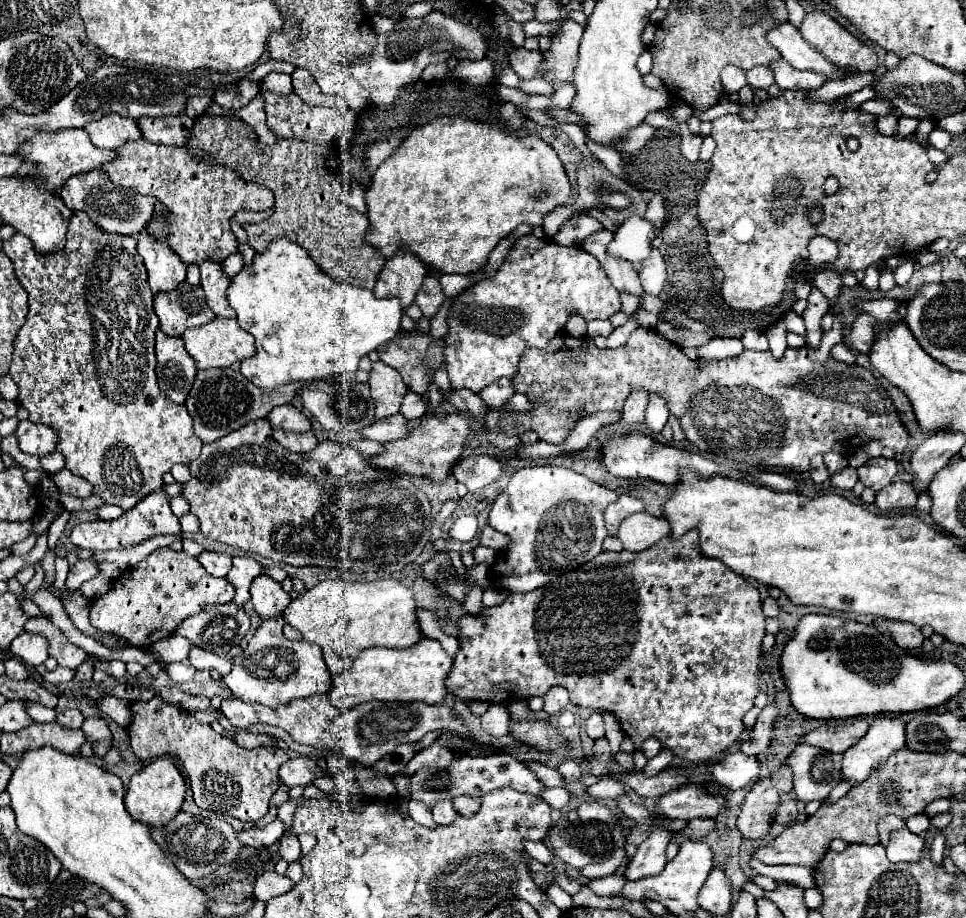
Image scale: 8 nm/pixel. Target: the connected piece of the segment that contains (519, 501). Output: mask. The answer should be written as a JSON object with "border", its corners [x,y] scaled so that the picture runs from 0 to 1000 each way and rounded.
{"border":[[[551,508],[536,512],[524,534],[513,542],[509,556],[507,556],[507,573],[516,580],[522,580],[530,586],[530,595],[516,606],[511,614],[511,636],[518,641],[524,641],[526,645],[549,645],[563,636],[567,636],[578,625],[592,623],[596,617],[602,617],[605,612],[617,608],[621,601],[625,601],[625,586],[629,584],[625,575],[625,556],[631,547],[638,547],[640,536],[629,534],[623,527],[617,527],[609,523],[607,519],[600,519],[588,510],[580,508]]]}

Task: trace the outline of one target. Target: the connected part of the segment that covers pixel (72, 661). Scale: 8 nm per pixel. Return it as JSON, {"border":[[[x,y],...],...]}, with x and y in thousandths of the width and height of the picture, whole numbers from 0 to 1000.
{"border":[[[31,673],[25,682],[27,688],[33,691],[43,691],[50,697],[50,712],[54,717],[58,717],[60,725],[68,725],[79,730],[87,719],[89,719],[89,710],[77,702],[70,699],[70,695],[62,688],[62,684],[58,684],[50,673]]]}

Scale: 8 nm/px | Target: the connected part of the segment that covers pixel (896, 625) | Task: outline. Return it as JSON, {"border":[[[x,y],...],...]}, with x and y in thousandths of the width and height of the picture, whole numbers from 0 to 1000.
{"border":[[[907,673],[905,682],[917,686],[928,697],[928,702],[940,710],[948,710],[954,704],[957,693],[952,684],[944,682],[942,678],[919,678],[917,673]]]}

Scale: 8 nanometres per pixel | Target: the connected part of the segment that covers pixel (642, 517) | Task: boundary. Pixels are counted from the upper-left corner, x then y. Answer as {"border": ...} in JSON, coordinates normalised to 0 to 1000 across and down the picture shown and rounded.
{"border":[[[660,558],[644,569],[640,577],[640,586],[644,588],[648,599],[663,601],[679,593],[683,586],[692,584],[694,577],[696,575],[692,573],[689,564],[679,564],[671,558]]]}

